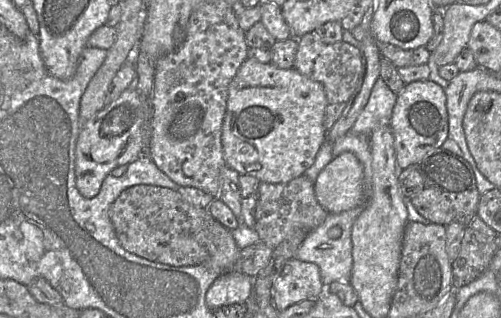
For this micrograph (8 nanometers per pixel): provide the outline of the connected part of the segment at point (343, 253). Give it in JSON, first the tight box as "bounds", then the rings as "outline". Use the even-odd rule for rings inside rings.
{"bounds":[293,199,366,287],"outline":[[[366,199],[356,208],[341,212],[339,214],[329,213],[325,221],[310,232],[299,246],[293,258],[314,263],[318,266],[322,284],[327,287],[333,282],[349,283],[352,270],[352,226],[357,217],[366,209]],[[338,226],[342,234],[338,239],[332,240],[328,236],[330,228]]]}

